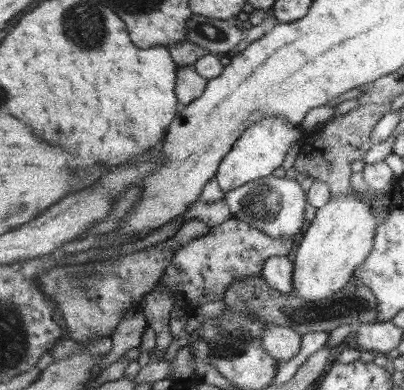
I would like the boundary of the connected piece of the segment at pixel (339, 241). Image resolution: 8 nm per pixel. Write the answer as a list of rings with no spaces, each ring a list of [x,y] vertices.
[[[356,193],[331,197],[324,207],[317,209],[315,218],[298,240],[293,261],[293,294],[306,302],[316,302],[333,297],[346,287],[354,270],[362,265],[373,249],[377,224],[370,203],[358,199]]]

